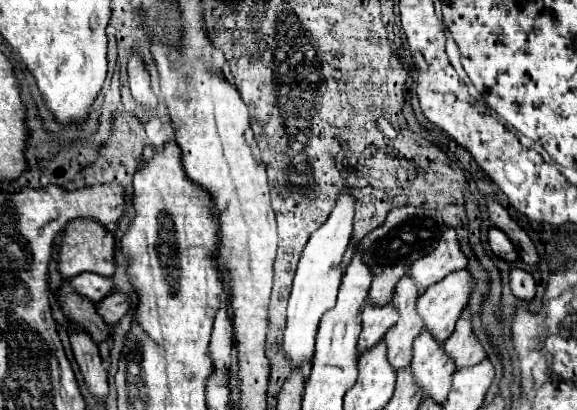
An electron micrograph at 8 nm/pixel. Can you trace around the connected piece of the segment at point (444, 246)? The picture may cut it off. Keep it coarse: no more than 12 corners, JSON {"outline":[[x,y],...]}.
{"outline":[[456,231],[442,233],[410,273],[424,291],[468,265]]}

